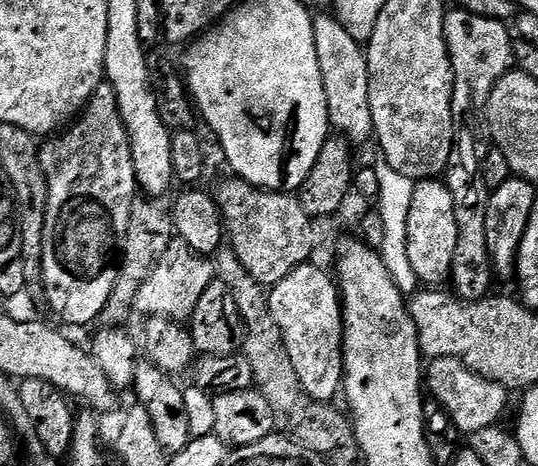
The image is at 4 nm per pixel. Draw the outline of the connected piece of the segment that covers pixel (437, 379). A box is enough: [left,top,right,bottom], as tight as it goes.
[428,357,506,437]

